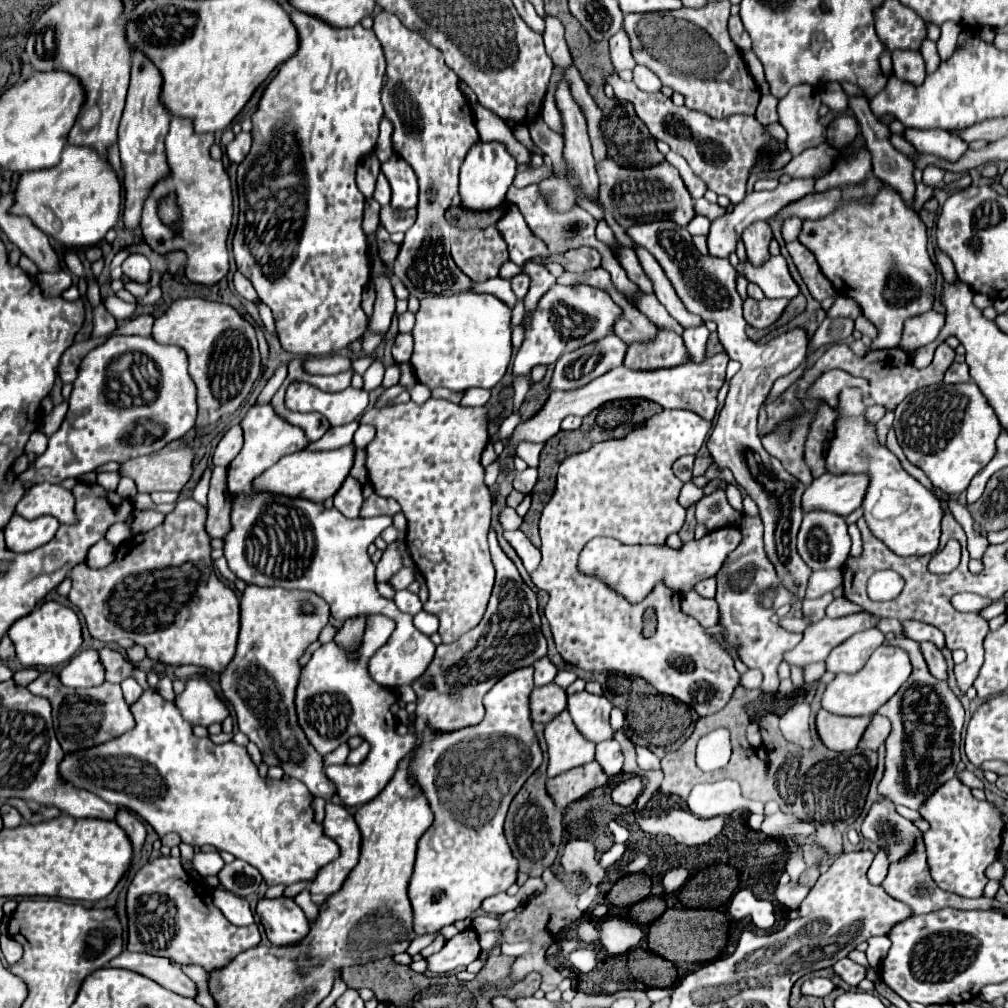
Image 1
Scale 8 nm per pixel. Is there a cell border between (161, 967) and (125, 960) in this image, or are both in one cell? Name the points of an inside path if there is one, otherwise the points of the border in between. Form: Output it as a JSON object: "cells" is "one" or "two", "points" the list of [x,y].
{"cells":"one","points":[[143,968]]}

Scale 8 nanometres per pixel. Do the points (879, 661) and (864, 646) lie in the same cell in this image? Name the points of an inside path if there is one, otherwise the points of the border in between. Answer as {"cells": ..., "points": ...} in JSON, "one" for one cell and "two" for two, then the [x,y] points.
{"cells":"two","points":[[836,675],[841,673],[859,672],[868,663],[870,656],[872,656],[872,654],[883,643],[885,643]]}

